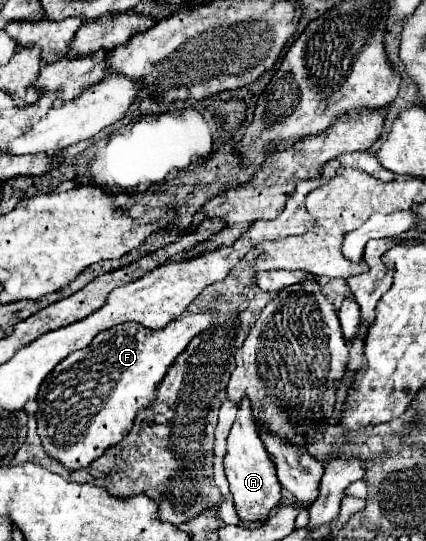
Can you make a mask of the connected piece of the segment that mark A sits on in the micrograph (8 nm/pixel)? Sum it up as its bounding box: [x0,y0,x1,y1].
[225,403,283,523]

